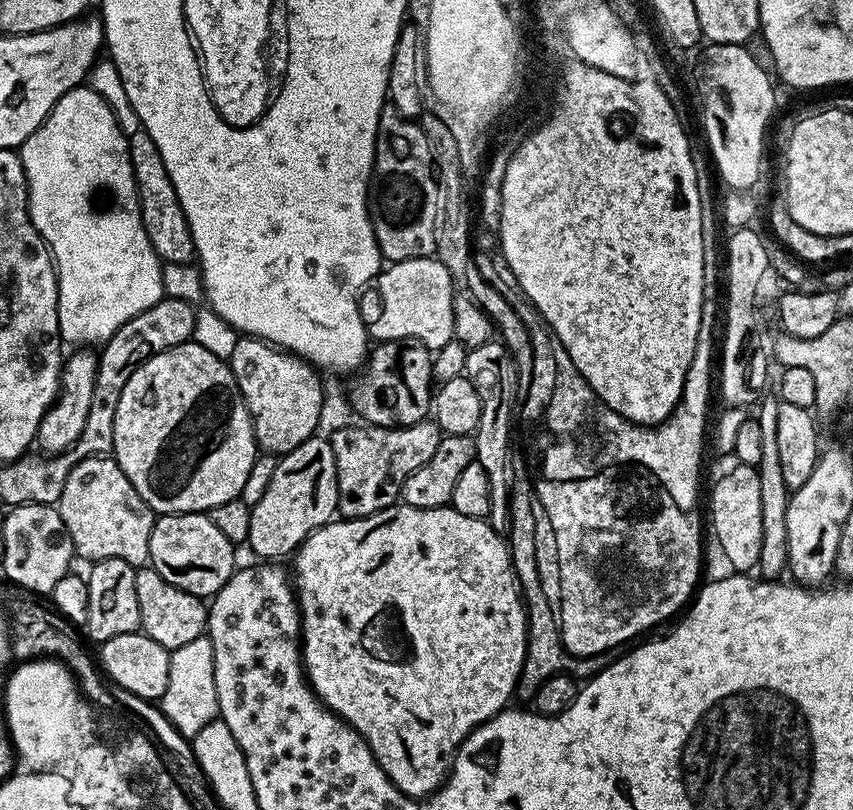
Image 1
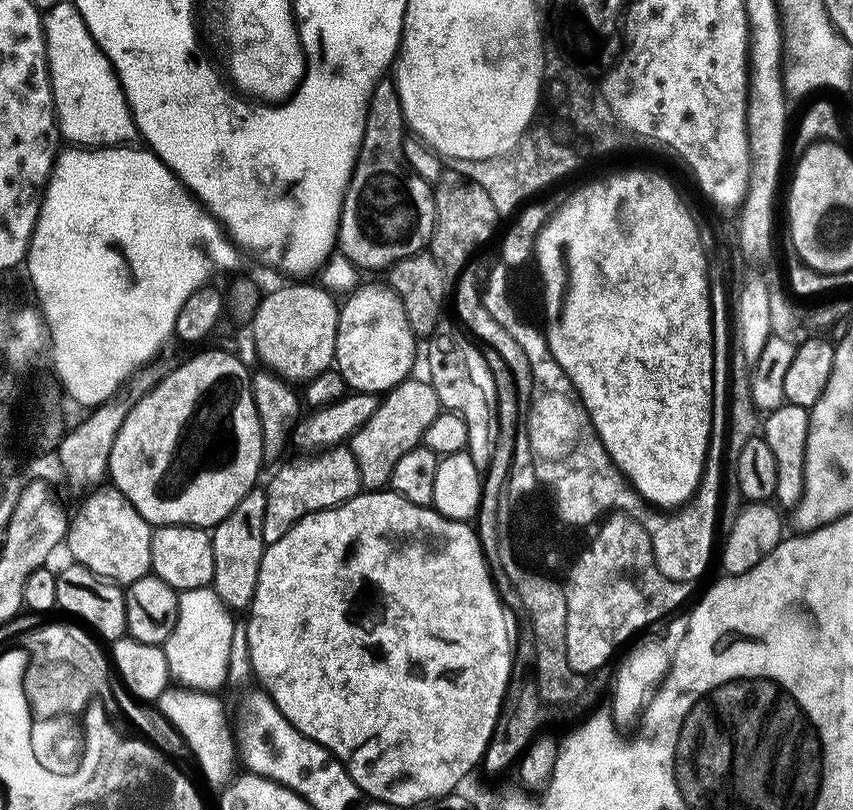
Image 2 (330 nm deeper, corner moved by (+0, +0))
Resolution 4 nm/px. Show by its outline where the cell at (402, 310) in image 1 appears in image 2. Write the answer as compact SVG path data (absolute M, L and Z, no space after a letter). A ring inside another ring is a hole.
M361 283L347 293L345 300L348 301L339 305L334 364L347 385L358 392L387 394L413 375L417 333L403 295L384 284Z

